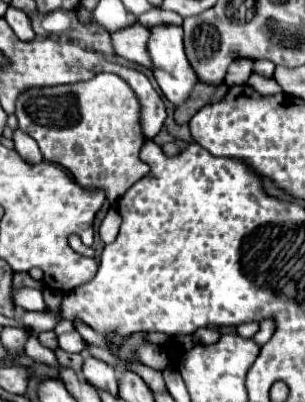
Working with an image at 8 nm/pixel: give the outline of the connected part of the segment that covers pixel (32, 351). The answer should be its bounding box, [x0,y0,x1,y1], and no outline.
[24,333,58,367]

